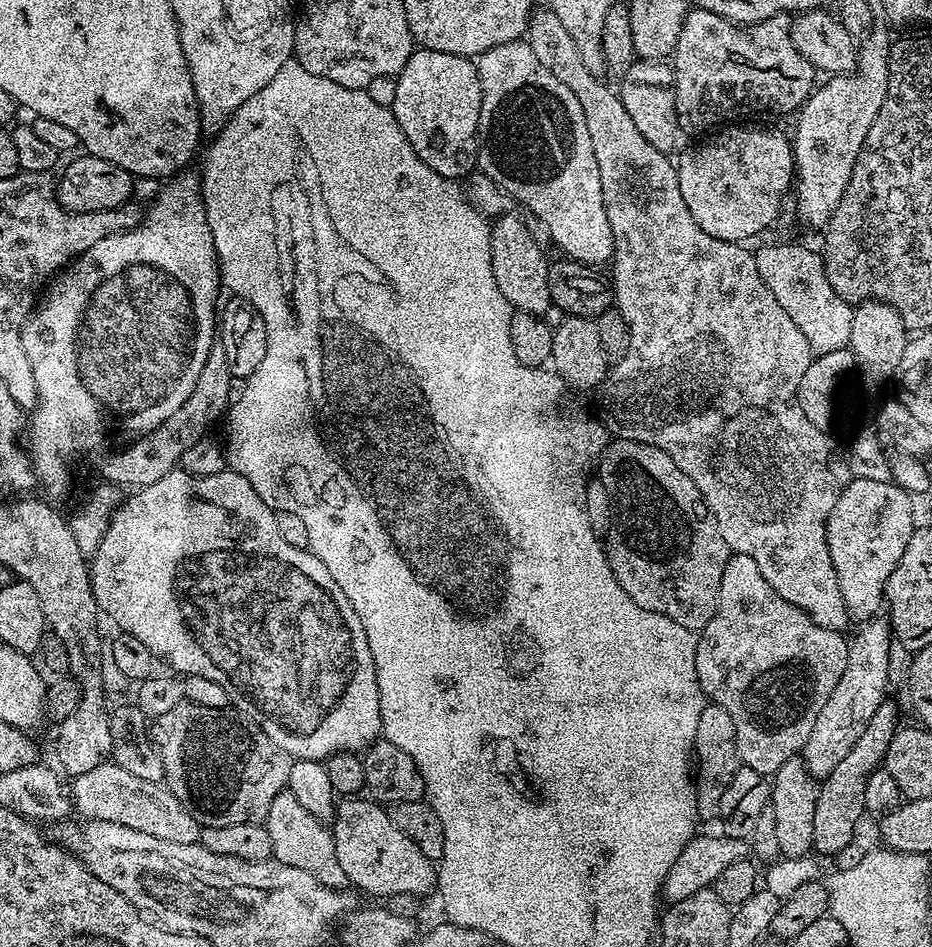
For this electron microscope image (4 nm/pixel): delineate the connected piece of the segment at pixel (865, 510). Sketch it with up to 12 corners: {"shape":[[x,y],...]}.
{"shape":[[852,478],[826,521],[853,621],[871,620],[914,531],[913,497]]}

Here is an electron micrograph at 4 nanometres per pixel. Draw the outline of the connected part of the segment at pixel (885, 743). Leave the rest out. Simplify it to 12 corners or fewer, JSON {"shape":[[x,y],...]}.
{"shape":[[892,698],[819,785],[812,847],[835,857],[901,727]]}

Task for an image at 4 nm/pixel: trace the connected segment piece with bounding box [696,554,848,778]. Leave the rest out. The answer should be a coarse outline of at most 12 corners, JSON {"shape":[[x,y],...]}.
{"shape":[[729,555],[696,680],[769,778],[846,670],[844,632]]}

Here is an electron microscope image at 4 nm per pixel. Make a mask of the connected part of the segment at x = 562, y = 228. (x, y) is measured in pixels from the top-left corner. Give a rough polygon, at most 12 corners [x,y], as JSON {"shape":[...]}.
{"shape":[[523,39],[475,61],[483,175],[569,260],[614,238],[586,114]]}

